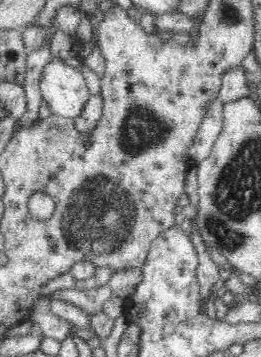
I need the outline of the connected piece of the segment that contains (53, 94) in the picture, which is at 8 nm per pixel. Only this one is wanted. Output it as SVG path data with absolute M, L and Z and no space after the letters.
M54 54L41 70L39 88L49 111L73 119L90 95L84 73Z

